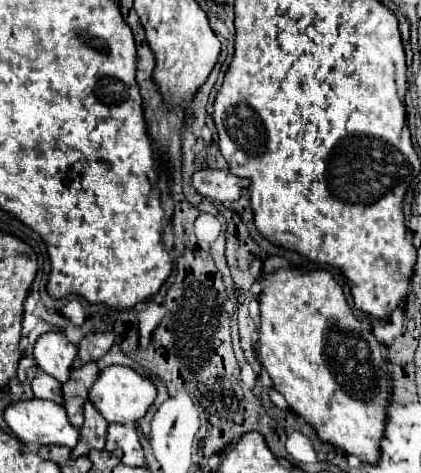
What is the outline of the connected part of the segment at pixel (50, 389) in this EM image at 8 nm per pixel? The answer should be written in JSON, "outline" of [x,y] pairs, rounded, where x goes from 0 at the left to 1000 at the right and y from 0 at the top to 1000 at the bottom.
{"outline":[[[93,784],[74,814],[78,814],[78,831],[83,831],[88,844],[116,844],[116,848],[126,848],[126,852],[150,852],[145,810],[140,810],[131,797]]]}

